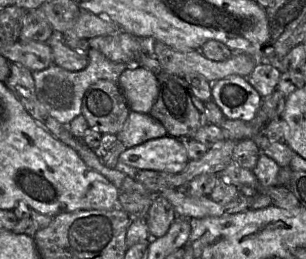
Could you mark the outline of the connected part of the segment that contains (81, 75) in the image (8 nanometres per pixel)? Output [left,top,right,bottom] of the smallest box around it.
[32,48,139,125]

